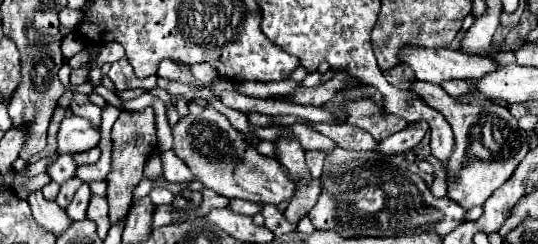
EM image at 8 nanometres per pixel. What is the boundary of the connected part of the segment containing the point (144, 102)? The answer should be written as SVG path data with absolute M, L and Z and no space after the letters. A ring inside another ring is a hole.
M145 93L136 99L132 100L119 99L119 101L125 111L133 112L142 110L148 105L151 105L155 99L156 96L154 96L153 94Z

